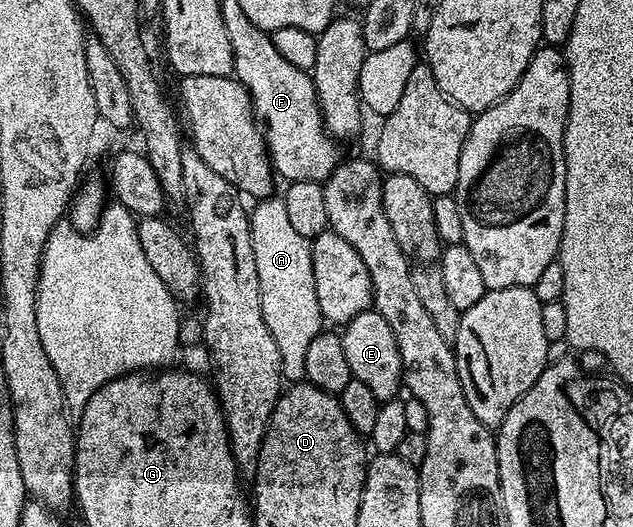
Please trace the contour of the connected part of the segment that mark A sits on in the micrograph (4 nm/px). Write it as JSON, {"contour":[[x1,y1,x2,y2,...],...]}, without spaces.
{"contour":[[284,197,262,198,254,206,257,207,252,207,249,227,251,228,251,248,255,252,255,268,259,268,263,320,267,320,267,328,271,328,271,336,275,336,275,344,279,348,282,379,286,383,296,384,305,378,307,347,323,329,319,296,315,296,315,268,311,268,311,242,310,239,299,236,299,231,291,225]]}

